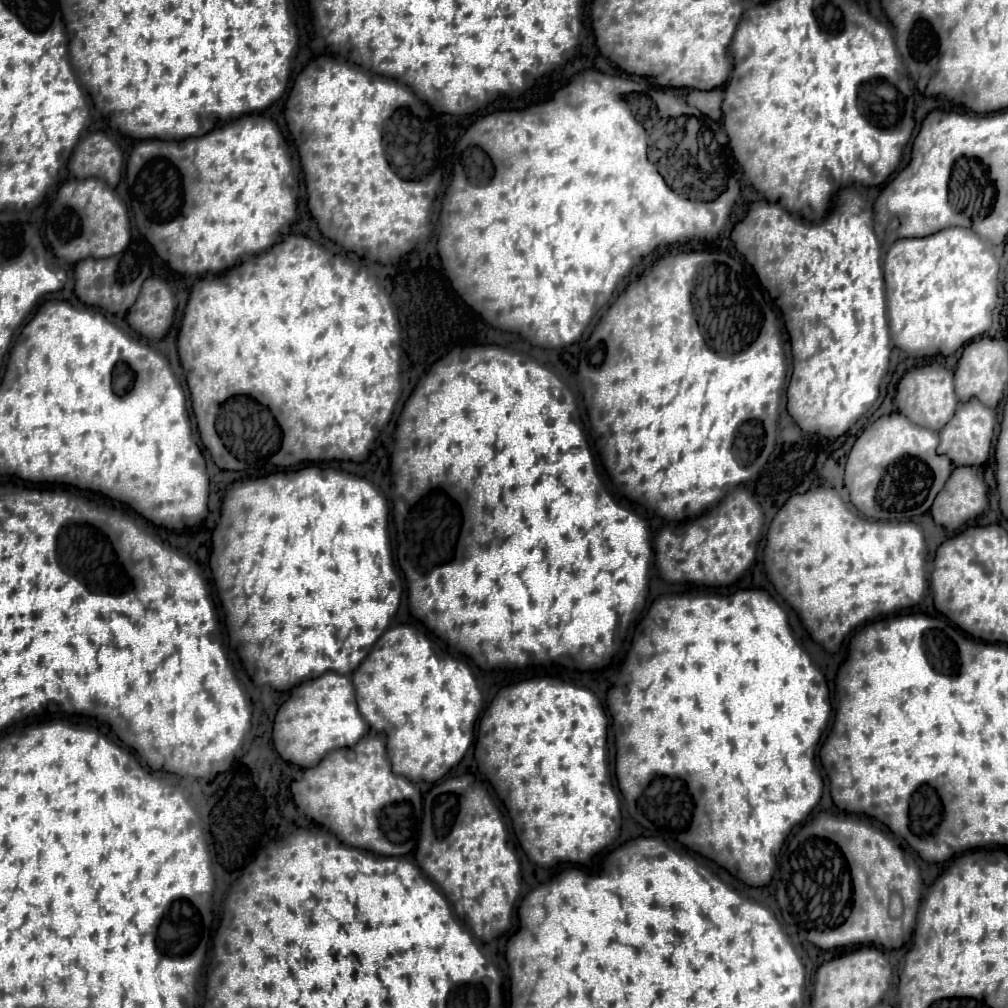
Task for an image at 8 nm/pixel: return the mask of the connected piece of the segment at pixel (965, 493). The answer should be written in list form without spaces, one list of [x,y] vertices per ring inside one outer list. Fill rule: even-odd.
[[[956,466],[946,482],[946,486],[938,492],[930,514],[938,526],[944,526],[946,530],[958,530],[968,520],[980,516],[986,508],[986,484],[978,472],[978,468],[972,466]]]

